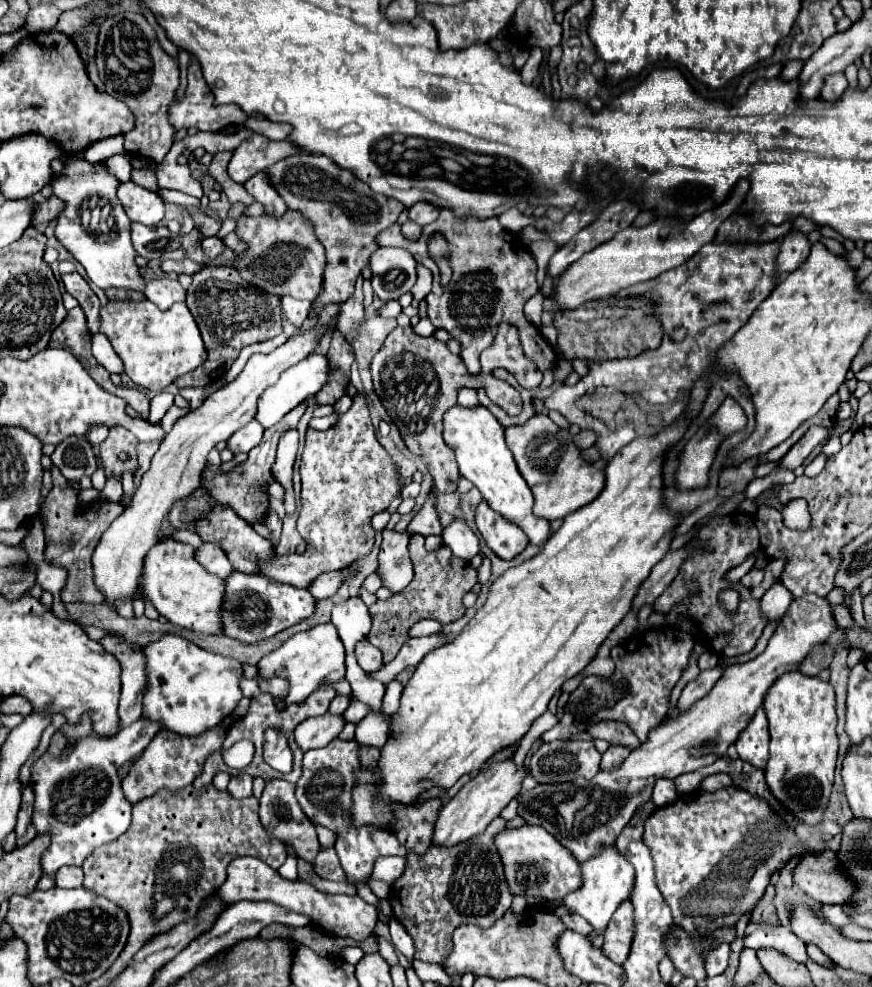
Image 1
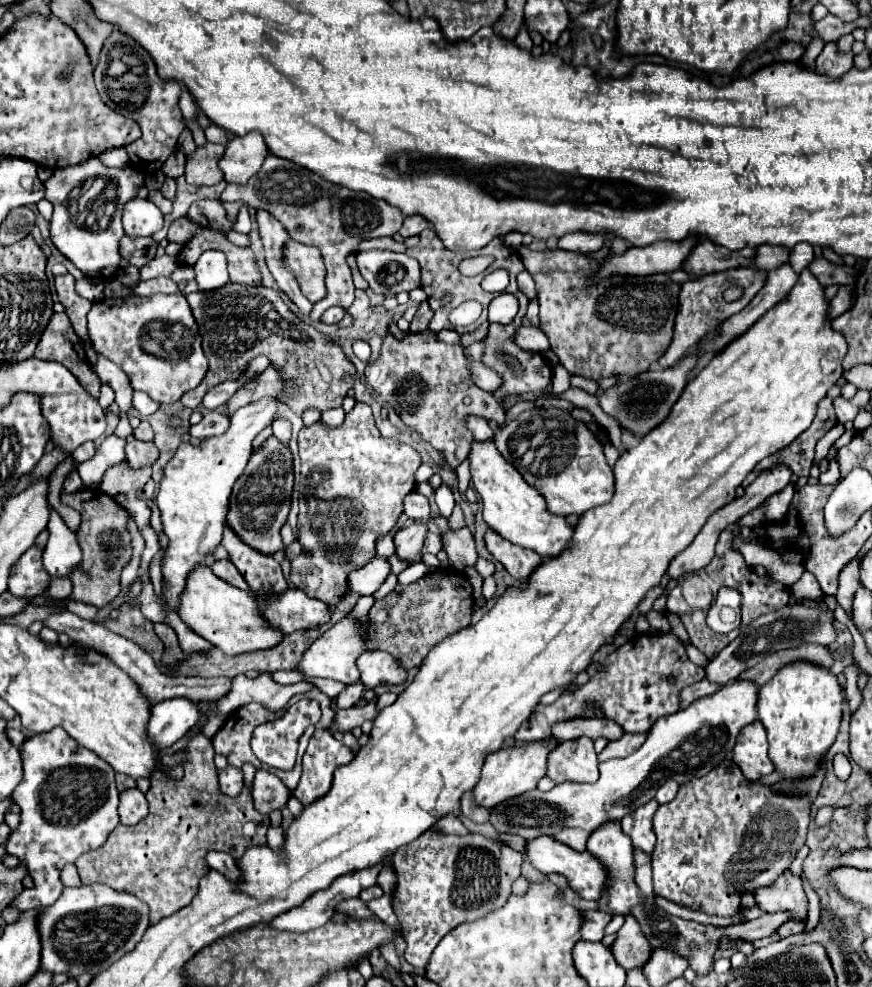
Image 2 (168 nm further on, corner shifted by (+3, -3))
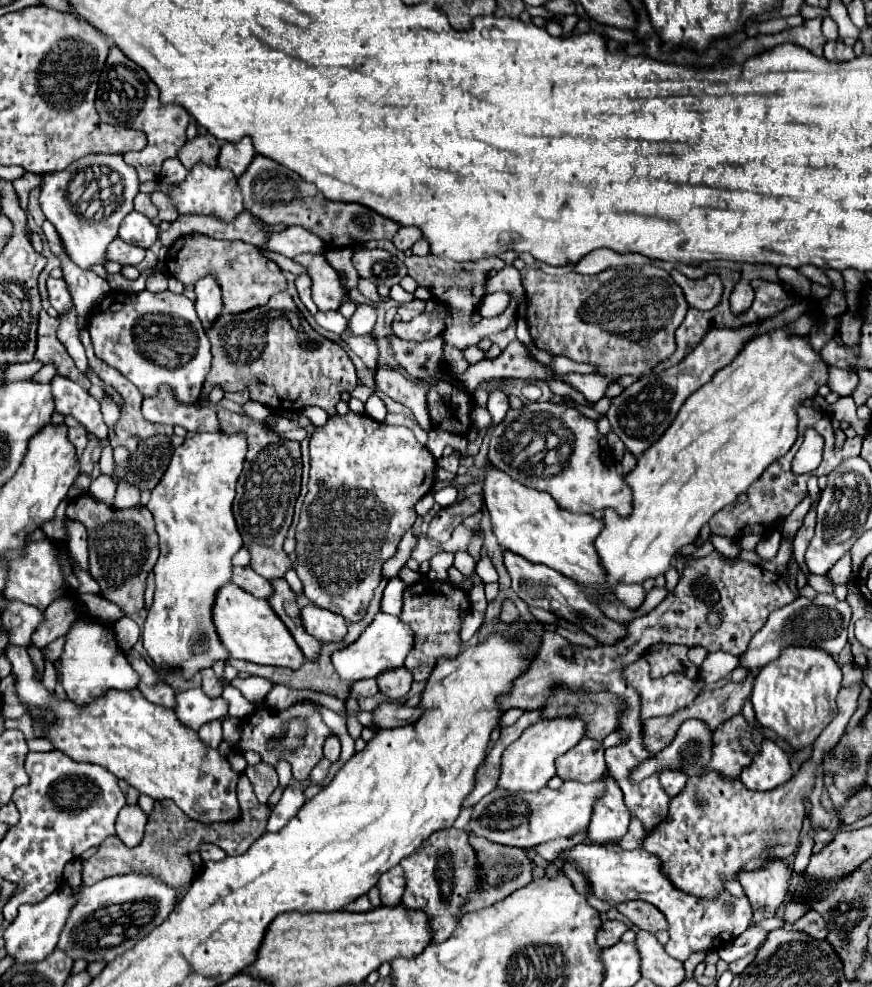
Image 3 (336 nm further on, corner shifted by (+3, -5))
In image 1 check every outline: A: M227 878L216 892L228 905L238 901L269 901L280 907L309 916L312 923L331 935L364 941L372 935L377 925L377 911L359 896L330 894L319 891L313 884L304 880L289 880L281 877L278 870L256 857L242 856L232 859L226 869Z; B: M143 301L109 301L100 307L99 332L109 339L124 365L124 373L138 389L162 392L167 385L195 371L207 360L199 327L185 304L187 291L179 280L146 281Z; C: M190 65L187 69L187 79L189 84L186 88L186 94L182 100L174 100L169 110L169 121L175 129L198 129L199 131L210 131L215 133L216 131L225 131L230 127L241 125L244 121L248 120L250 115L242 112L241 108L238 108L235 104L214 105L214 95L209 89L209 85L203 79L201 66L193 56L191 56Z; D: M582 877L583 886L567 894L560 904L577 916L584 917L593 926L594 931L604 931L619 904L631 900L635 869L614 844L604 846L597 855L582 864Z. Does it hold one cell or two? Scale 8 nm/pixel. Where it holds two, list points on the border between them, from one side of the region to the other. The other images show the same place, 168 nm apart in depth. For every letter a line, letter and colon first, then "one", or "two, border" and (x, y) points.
A: one
B: two, border (146, 299), (162, 309), (168, 308), (176, 302), (184, 302)
C: one
D: one

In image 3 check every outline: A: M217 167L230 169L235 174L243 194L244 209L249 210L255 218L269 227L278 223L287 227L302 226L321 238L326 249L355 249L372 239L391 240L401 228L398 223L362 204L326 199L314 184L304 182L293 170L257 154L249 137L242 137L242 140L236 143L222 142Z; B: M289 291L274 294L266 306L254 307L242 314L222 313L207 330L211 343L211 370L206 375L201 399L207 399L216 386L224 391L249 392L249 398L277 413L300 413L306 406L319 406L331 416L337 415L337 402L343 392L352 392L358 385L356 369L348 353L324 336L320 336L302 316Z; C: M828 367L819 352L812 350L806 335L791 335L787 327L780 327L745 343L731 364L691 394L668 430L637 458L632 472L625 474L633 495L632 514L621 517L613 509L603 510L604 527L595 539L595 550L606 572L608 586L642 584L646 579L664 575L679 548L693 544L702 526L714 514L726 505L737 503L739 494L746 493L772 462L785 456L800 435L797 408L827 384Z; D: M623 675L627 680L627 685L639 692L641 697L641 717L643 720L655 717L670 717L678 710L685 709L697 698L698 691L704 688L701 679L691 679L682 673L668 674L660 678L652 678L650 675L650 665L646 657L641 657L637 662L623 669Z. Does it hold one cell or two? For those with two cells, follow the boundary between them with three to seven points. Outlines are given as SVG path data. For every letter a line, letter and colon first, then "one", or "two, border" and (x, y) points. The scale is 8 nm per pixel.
A: two, border (256, 153), (248, 165), (239, 177)
B: one
C: one
D: one

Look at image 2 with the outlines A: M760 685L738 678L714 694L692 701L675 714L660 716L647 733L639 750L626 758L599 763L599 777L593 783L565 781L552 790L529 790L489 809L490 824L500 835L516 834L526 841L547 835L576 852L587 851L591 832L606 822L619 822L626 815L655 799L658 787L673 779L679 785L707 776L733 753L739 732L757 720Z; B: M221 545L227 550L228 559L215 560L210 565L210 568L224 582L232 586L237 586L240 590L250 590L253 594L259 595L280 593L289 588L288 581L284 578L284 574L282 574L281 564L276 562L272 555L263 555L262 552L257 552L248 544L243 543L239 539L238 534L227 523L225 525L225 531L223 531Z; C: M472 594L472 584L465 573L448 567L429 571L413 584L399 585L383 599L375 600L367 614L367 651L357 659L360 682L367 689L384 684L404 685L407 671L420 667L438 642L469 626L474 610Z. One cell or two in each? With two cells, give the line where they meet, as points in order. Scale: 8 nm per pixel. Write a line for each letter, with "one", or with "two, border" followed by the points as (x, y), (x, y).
A: one
B: two, border (227, 560), (239, 572), (250, 589)
C: two, border (367, 651), (375, 648), (387, 651), (407, 670)

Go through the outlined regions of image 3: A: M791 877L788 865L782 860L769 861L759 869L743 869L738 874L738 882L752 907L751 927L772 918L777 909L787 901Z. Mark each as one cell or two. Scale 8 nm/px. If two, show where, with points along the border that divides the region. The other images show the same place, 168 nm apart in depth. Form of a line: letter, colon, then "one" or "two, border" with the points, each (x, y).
A: one

